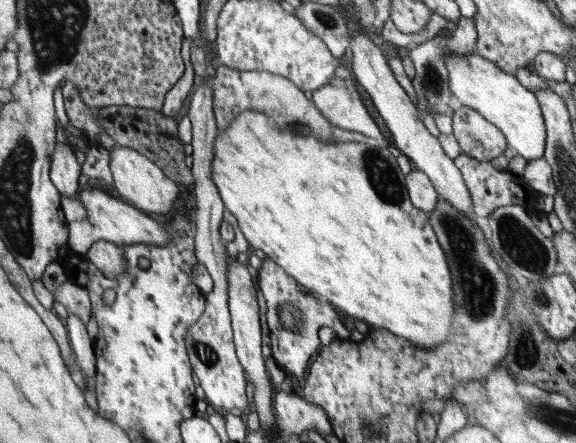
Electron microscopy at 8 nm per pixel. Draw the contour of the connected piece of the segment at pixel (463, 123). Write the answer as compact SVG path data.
M463 105L454 111L454 136L463 153L478 161L491 161L507 150L505 135L481 113Z

